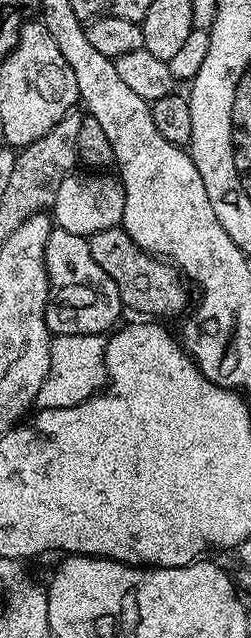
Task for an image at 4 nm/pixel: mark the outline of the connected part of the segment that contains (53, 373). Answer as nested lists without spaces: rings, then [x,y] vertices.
[[[99,333],[91,335],[54,336],[49,342],[51,363],[43,387],[39,387],[35,405],[38,410],[75,407],[105,388],[107,374],[105,371],[106,338]]]

